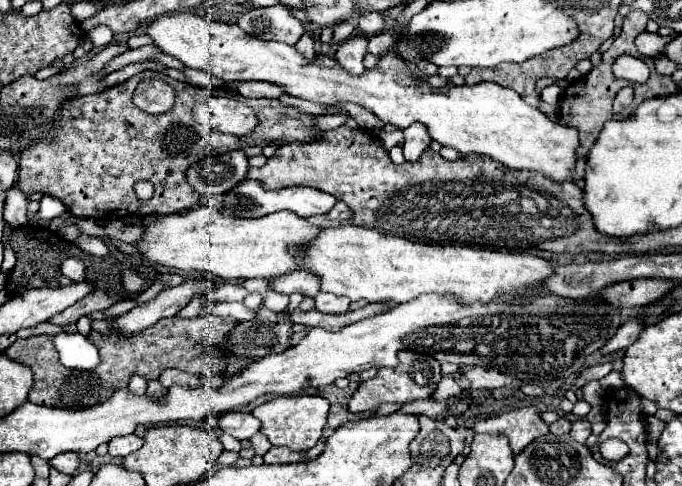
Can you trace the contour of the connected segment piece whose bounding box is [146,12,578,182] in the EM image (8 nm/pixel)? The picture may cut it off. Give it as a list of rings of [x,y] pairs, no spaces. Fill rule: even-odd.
[[[190,12],[162,16],[148,26],[146,34],[154,38],[154,44],[162,52],[178,58],[184,66],[206,70],[226,82],[264,80],[278,84],[290,96],[310,102],[354,102],[376,114],[384,124],[404,130],[420,122],[428,128],[432,140],[460,154],[486,154],[510,170],[536,170],[556,182],[572,180],[576,168],[578,132],[552,122],[544,112],[526,104],[514,90],[502,88],[496,82],[432,88],[426,80],[418,80],[410,72],[410,66],[394,52],[382,56],[376,68],[366,70],[362,76],[352,76],[338,60],[326,54],[316,54],[308,60],[294,46],[266,42],[246,34],[236,24],[208,22]]]

